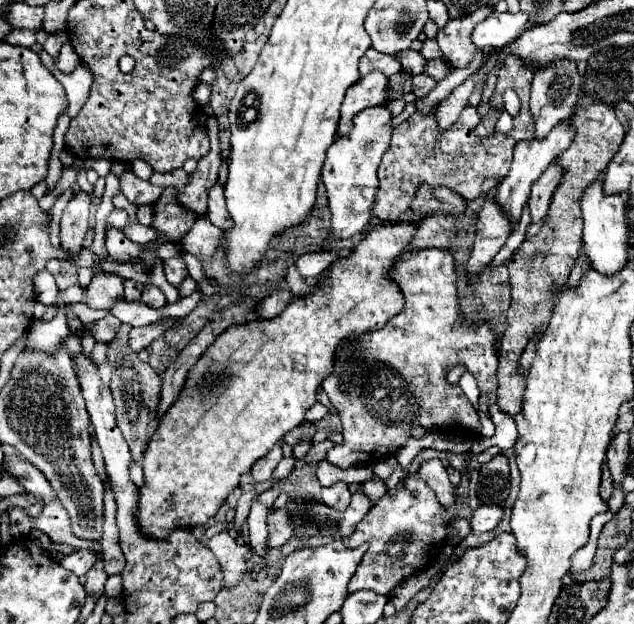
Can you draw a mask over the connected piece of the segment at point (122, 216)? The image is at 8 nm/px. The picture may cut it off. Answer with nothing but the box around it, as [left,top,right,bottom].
[106,209,128,228]

